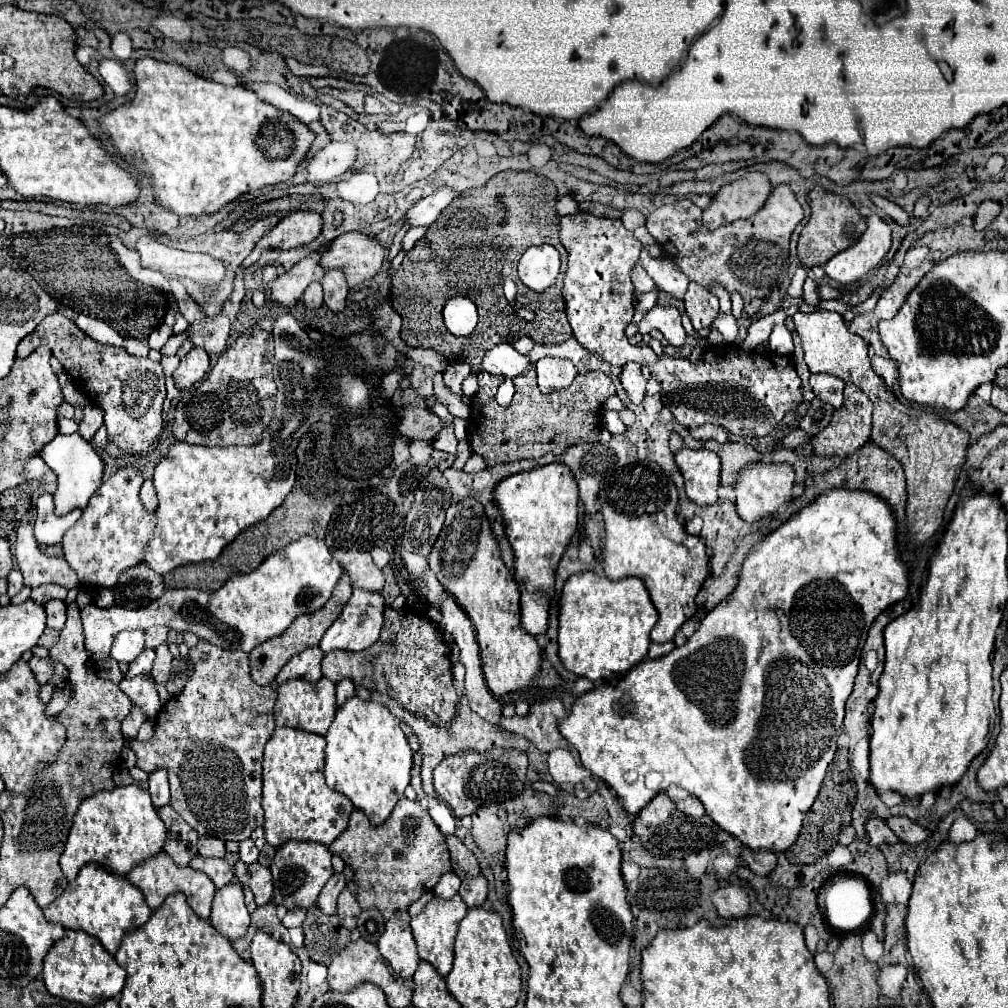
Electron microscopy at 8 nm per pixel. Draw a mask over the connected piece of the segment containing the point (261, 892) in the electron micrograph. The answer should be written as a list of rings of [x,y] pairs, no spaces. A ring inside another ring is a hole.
[[[238,861],[234,865],[234,873],[240,879],[242,885],[250,887],[254,893],[254,901],[256,905],[266,905],[272,899],[272,875],[270,869],[260,865],[260,863],[252,863],[246,865],[242,861]]]

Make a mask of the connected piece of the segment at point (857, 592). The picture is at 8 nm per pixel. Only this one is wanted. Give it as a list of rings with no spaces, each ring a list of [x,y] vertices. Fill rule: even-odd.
[[[834,489],[820,495],[800,513],[792,515],[782,527],[766,535],[746,557],[740,571],[738,585],[732,595],[720,601],[700,623],[696,633],[682,645],[672,649],[660,659],[644,659],[618,685],[600,685],[576,699],[572,711],[566,719],[560,721],[560,733],[566,741],[576,747],[580,753],[582,765],[596,777],[604,779],[622,799],[622,807],[628,815],[636,817],[658,793],[664,793],[670,785],[686,789],[690,795],[698,797],[706,807],[706,815],[716,821],[724,831],[740,839],[750,849],[764,851],[786,851],[798,837],[802,819],[812,807],[820,785],[826,777],[826,769],[836,753],[836,741],[842,733],[844,703],[852,693],[854,679],[858,673],[858,659],[868,635],[872,621],[896,601],[902,601],[908,595],[908,569],[900,561],[896,545],[896,521],[890,507],[868,491],[846,491]]]

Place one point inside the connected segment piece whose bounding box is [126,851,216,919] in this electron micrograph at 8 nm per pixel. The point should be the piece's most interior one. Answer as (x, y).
(159, 876)

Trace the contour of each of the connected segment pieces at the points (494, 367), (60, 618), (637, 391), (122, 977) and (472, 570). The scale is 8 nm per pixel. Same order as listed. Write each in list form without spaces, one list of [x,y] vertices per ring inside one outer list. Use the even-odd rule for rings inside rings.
[[[500,343],[490,349],[482,361],[482,369],[494,375],[504,375],[508,379],[530,371],[532,361],[526,355],[520,355],[510,343]]]
[[[54,599],[54,601],[48,601],[44,605],[44,609],[46,609],[46,615],[48,615],[48,621],[46,621],[48,627],[62,629],[64,621],[66,621],[66,603]]]
[[[626,363],[620,373],[620,383],[632,403],[642,403],[646,393],[646,379],[640,373],[638,363]]]
[[[66,929],[64,937],[48,951],[42,975],[50,995],[90,1007],[102,1003],[104,999],[118,997],[126,983],[126,971],[114,961],[114,957],[102,947],[102,943],[88,933],[72,929]]]
[[[476,499],[448,507],[446,523],[428,555],[428,563],[444,589],[474,623],[488,689],[494,695],[506,695],[530,687],[542,665],[542,649],[536,639],[520,627],[518,585],[500,559],[498,543],[484,515],[484,507]]]

